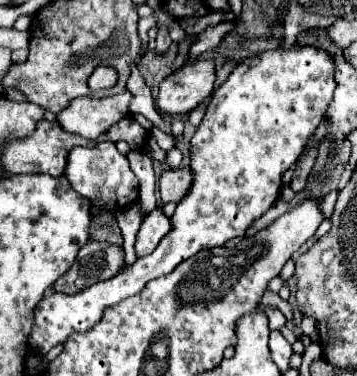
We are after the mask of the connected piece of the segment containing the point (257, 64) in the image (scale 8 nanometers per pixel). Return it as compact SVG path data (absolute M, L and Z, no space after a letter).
M298 44L290 50L284 50L284 48L264 50L254 58L242 60L232 70L228 80L212 92L212 100L206 108L204 120L200 122L196 134L192 136L192 142L190 142L192 186L186 192L186 196L178 202L176 212L170 218L170 224L172 224L170 232L162 238L162 242L152 254L138 258L132 266L126 266L114 278L94 284L72 296L54 292L44 300L40 300L34 308L34 326L28 342L30 352L36 356L48 354L54 346L64 344L72 334L92 330L102 320L102 314L106 308L116 306L118 302L140 294L150 280L170 274L186 258L194 256L204 248L222 246L230 238L244 236L248 226L254 220L258 220L278 200L280 188L282 188L282 174L298 160L310 136L322 122L336 90L334 70L336 70L336 62L332 54L316 46L298 46Z

